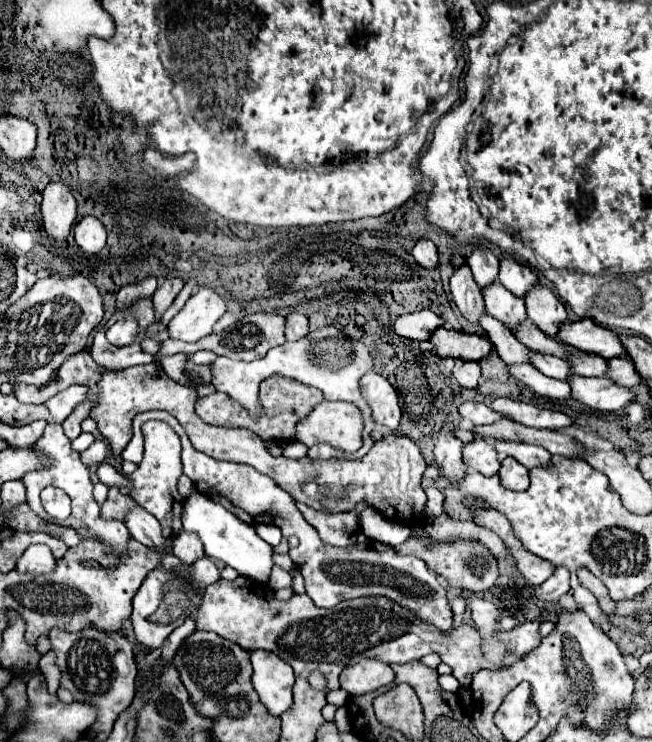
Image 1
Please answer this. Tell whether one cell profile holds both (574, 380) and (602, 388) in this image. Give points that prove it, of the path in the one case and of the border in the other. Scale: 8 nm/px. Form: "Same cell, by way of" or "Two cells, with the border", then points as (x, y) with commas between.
Same cell, by way of (588, 389)

